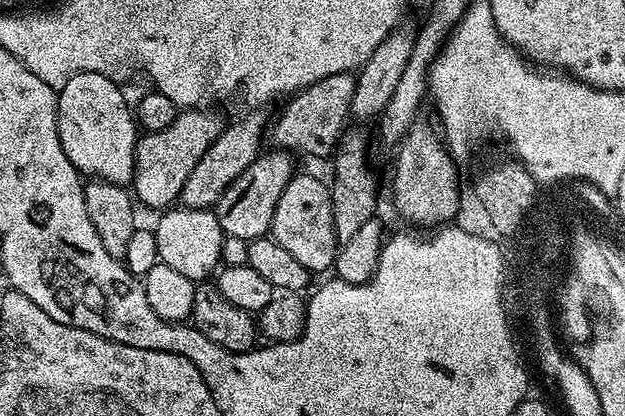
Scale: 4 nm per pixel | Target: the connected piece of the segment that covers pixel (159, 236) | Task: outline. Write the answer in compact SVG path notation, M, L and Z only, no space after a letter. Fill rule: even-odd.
M177 205L172 209L162 210L158 215L161 216L152 230L155 233L155 242L159 244L161 262L171 265L171 269L183 273L183 277L188 279L208 280L218 270L222 262L221 246L227 243L227 236L219 225L216 210Z

